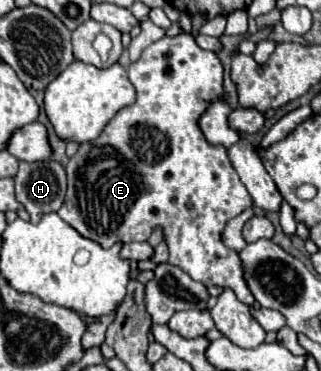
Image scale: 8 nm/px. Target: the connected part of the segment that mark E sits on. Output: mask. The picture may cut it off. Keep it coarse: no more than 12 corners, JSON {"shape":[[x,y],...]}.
{"shape":[[191,34],[131,62],[137,100],[69,160],[59,216],[255,298],[225,224],[253,200],[199,118],[223,66]]}

